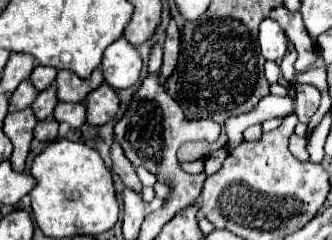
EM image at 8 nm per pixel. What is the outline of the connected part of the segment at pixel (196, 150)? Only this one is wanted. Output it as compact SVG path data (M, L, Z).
M225 132L221 134L221 138L213 144L207 144L207 142L191 142L191 144L183 144L177 152L177 158L179 162L193 162L193 160L205 160L211 156L211 152L223 148L227 144L227 136Z

